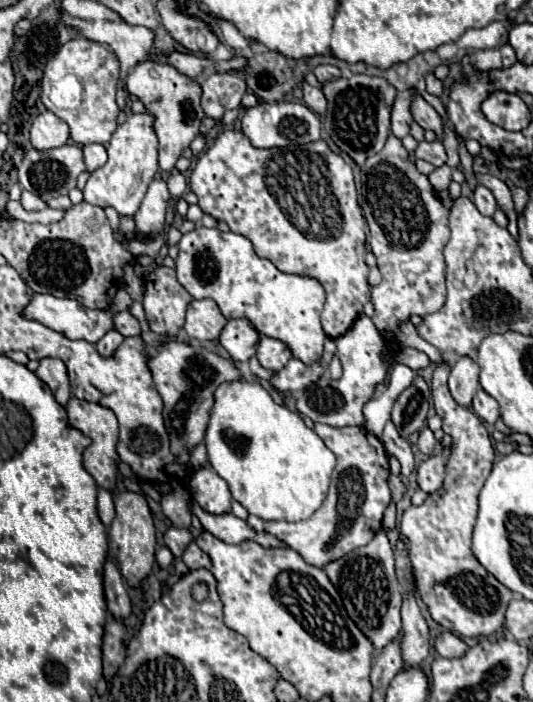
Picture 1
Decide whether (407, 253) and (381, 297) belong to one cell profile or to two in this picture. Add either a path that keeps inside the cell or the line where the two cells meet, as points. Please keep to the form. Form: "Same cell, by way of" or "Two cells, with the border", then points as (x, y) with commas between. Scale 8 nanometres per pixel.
Same cell, by way of (397, 264)

